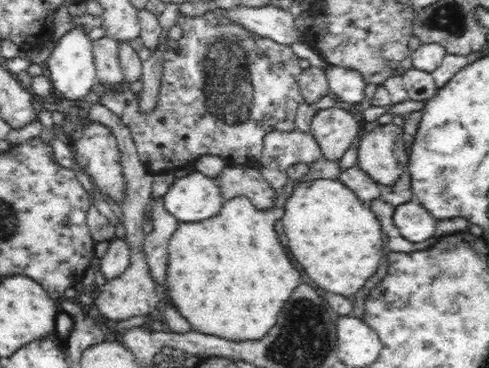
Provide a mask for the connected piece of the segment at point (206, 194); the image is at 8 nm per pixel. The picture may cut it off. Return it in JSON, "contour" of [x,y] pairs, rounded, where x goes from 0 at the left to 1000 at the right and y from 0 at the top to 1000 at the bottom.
{"contour":[[[407,467],[360,486],[331,535],[337,568],[364,603],[403,606],[431,595],[458,549],[442,492]]]}

